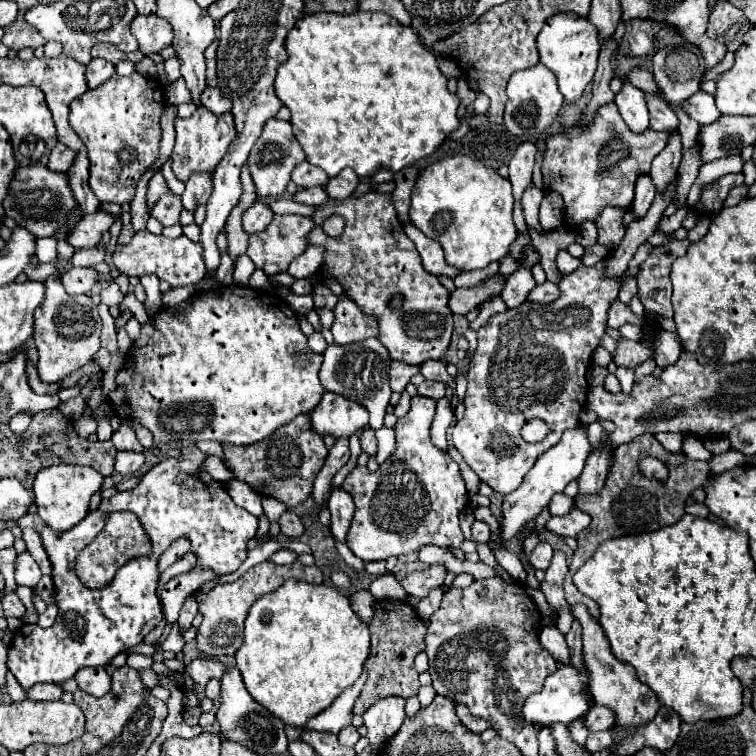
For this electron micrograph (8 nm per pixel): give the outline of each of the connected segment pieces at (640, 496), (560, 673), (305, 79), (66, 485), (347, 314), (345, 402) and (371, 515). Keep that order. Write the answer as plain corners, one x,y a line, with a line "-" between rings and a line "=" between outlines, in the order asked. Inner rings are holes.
642,434
642,436
636,436
628,444
620,444
620,448
616,448
616,454
614,454
612,470
610,470
600,494
596,494
596,496
580,496
578,494
574,498
576,508
580,508
582,512
588,512
592,522
588,528
584,528
584,532
580,536
576,536
578,550
572,554
570,572
564,580
564,592
566,592
568,604
582,602
584,594
574,586
572,576
596,552
596,548
604,540
626,536
626,534
652,532
656,528
664,528
664,526
678,522
684,516
684,504
686,504
690,492
696,488
702,488
702,484
708,480
708,476
710,476
708,462
690,460
684,454
668,452
668,450
664,450
664,446
658,444
658,440
652,434
-
644,456
656,456
658,460
662,460
666,464
666,468
668,468
666,484
658,484
658,480
646,478
640,472
638,462
=
560,666
554,674
550,674
544,682
542,692
528,696
528,700
522,706
522,716
528,724
538,724
538,726
546,726
546,724
554,724
554,722
562,722
568,724
580,716
584,716
590,710
590,700
586,694
582,694
582,686
588,684
588,672
582,670
578,672
572,666
=
356,10
352,14
332,14
332,12
304,14
286,36
286,52
288,52
288,60
280,64
276,72
276,80
274,80
276,96
292,112
290,124
292,124
296,140
300,142
306,154
306,162
322,168
328,176
336,176
346,166
350,166
358,176
372,176
380,168
386,168
390,172
400,172
402,168
414,164
416,160
430,156
446,140
446,136
454,132
460,124
458,120
460,98
448,92
446,78
440,74
436,66
436,56
428,48
424,48
424,44
420,42
420,38
410,26
402,26
398,20
392,20
388,14
372,14
372,12
362,12
362,10
=
58,464
50,468
42,468
34,480
34,494
40,518
56,532
66,532
76,526
80,520
86,518
90,498
94,492
102,488
102,476
94,468
72,466
72,464
=
346,296
336,304
334,316
336,320
330,330
332,330
334,342
340,346
378,336
378,324
374,316
362,314
356,308
356,304
352,304
352,300
346,300
=
324,392
320,404
310,414
312,428
318,434
332,434
336,438
350,436
368,424
368,410
354,400
340,394
=
412,396
410,412
398,418
394,428
398,440
396,452
380,464
376,472
366,470
366,466
356,466
340,486
356,504
346,544
364,562
410,554
422,546
458,548
464,540
458,524
458,512
470,504
468,490
458,464
430,440
434,410
434,400

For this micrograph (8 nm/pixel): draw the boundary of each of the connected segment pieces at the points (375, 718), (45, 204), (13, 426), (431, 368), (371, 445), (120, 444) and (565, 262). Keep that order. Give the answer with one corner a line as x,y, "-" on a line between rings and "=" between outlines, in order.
390,696
378,700
372,708
364,712
364,726
368,728
368,740
374,748
382,748
392,734
396,734
404,722
404,700
=
18,166
14,170
14,178
8,186
8,194
4,198
4,212
6,216
12,216
16,224
22,224
32,230
38,238
42,236
52,236
66,220
68,212
74,208
74,198
72,190
68,188
66,174
62,172
52,172
46,166
=
16,414
12,420
10,420
10,430
14,432
14,434
24,434
26,432
26,428
28,428
28,424
30,424
30,416
28,414
=
428,360
420,366
420,372
426,380
438,380
438,382
444,382
448,388
454,390
451,404
456,404
458,401
456,394
456,384
454,384
454,378
446,372
446,360
=
366,430
360,434
360,442
362,442
362,450
368,452
370,456
376,454
376,436
374,436
374,430
=
122,424
118,430
114,430
112,434
112,444
116,450
132,450
132,452
144,452
142,444
138,442
134,430
128,424
=
560,252
556,258
556,266
562,274
568,274
580,266
580,260
572,258
568,252

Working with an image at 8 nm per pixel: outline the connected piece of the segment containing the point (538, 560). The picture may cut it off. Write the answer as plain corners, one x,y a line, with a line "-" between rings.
546,542
538,544
538,546
534,548
532,556
530,556
532,566
534,566
534,568
542,568
542,570
546,570
546,568
548,568
550,560
552,560
552,546
550,546
550,544
546,544

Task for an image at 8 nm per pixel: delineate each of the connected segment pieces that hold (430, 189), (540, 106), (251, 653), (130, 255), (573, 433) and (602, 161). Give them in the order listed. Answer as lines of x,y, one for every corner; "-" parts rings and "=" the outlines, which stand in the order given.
448,156
422,170
422,174
416,180
414,192
412,192
410,218
418,230
422,230
426,236
442,244
446,262
452,266
458,266
464,272
484,268
494,260
502,260
508,254
510,244
518,236
518,230
512,220
510,180
502,178
494,168
484,166
482,162
470,156
=
540,62
532,68
514,72
508,80
506,94
508,94
508,102
506,102
504,124
520,140
536,140
542,132
546,132
550,128
550,124
556,120
558,110
564,102
564,96
558,90
554,72
=
288,580
288,582
284,582
278,590
264,594
262,598
258,598
258,600
252,604
252,608
250,608
250,612
248,612
248,618
246,618
244,642
242,642
242,646
238,648
238,652
236,652
236,664
238,664
238,670
240,670
242,678
244,678
244,684
246,684
248,692
250,692
250,696
252,696
258,704
262,704
264,708
268,708
268,710
270,710
274,716
278,716
284,724
290,724
290,726
304,726
312,716
316,716
316,714
320,714
322,710
326,710
346,688
350,688
350,686
360,678
364,660
368,658
368,652
370,652
370,630
368,630
368,624
356,616
356,612
350,608
350,600
348,600
338,588
334,588
334,586
324,586
324,584
314,586
314,584
308,584
308,582
304,582
304,580
=
148,230
136,232
130,244
116,246
116,252
112,256
116,268
128,276
144,276
144,274
156,274
160,280
166,280
172,288
176,286
190,286
196,284
204,278
206,268
202,260
202,248
200,244
188,240
186,236
180,236
176,240
164,238
164,236
154,236
=
586,426
568,428
564,432
564,436
560,438
560,442
556,446
552,446
548,452
544,452
536,460
534,468
526,474
522,486
504,498
504,508
502,508
504,522
500,526
500,540
516,536
518,530
522,530
524,524
528,524
532,518
536,518
540,514
542,508
548,506
550,498
556,492
564,492
564,488
572,480
576,480
580,476
580,472
584,468
584,462
590,456
590,450
592,450
592,446
588,444
588,430
586,430
=
614,102
604,104
596,110
594,120
588,124
574,124
564,132
546,138
546,154
542,166
542,184
544,192
558,192
564,200
564,222
566,226
580,226
584,220
596,222
600,212
606,206
628,208
634,200
634,184
638,176
650,172
650,164
656,154
660,154
668,144
670,132
654,132
646,130
644,134
634,134
622,120

